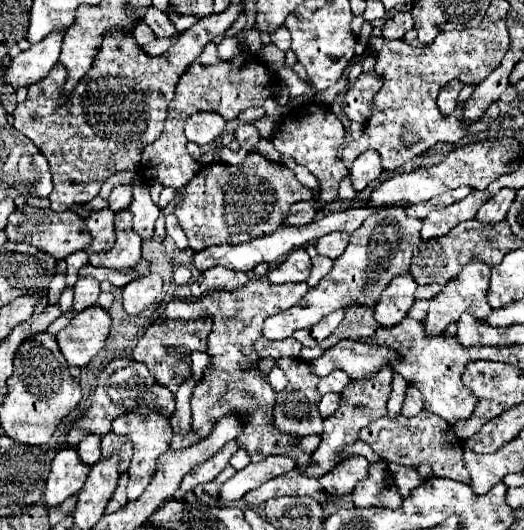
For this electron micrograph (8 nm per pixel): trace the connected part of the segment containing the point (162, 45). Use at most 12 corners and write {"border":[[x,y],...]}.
{"border":[[182,32],[170,38],[156,38],[144,46],[148,54],[158,56],[176,44]]}

